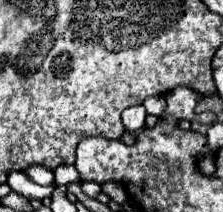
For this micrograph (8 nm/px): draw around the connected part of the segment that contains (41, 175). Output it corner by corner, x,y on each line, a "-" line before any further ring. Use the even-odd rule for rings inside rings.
32,164
32,166
24,168
22,172
36,184
52,184
54,182
54,174
48,168
40,166
40,164

